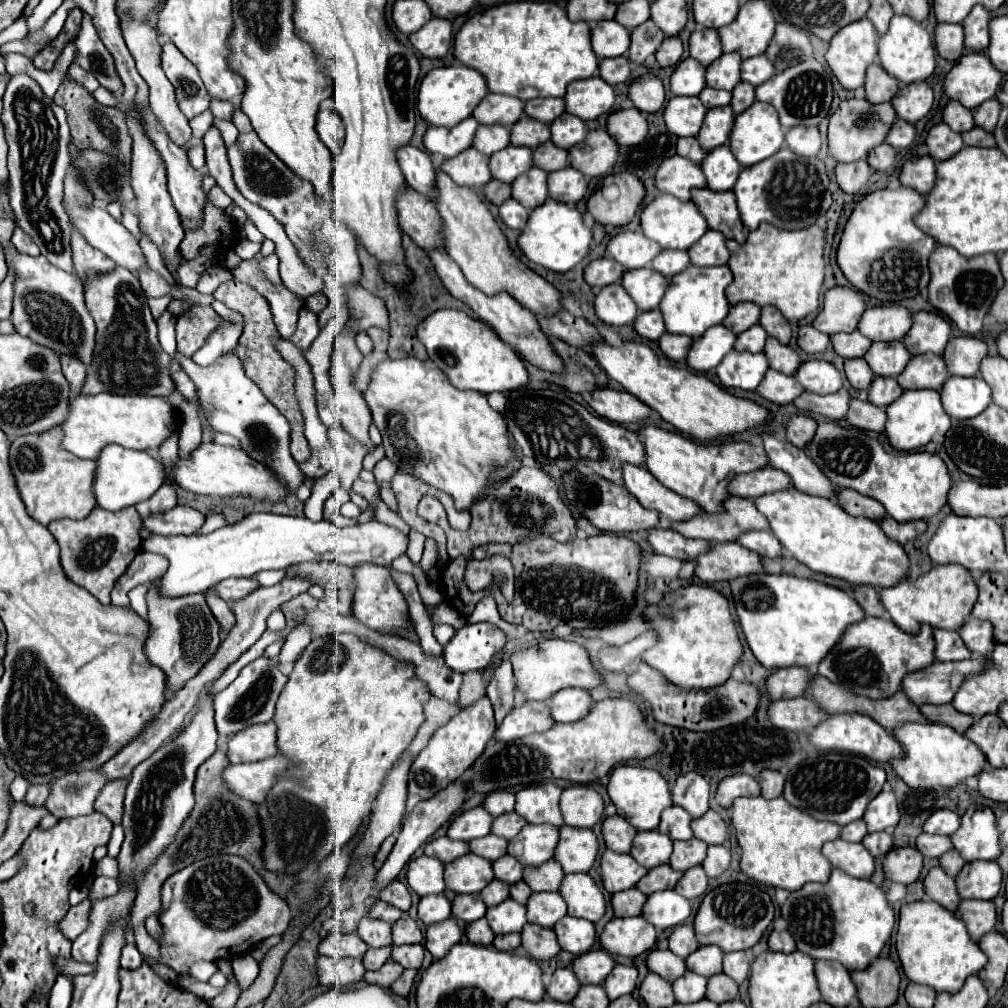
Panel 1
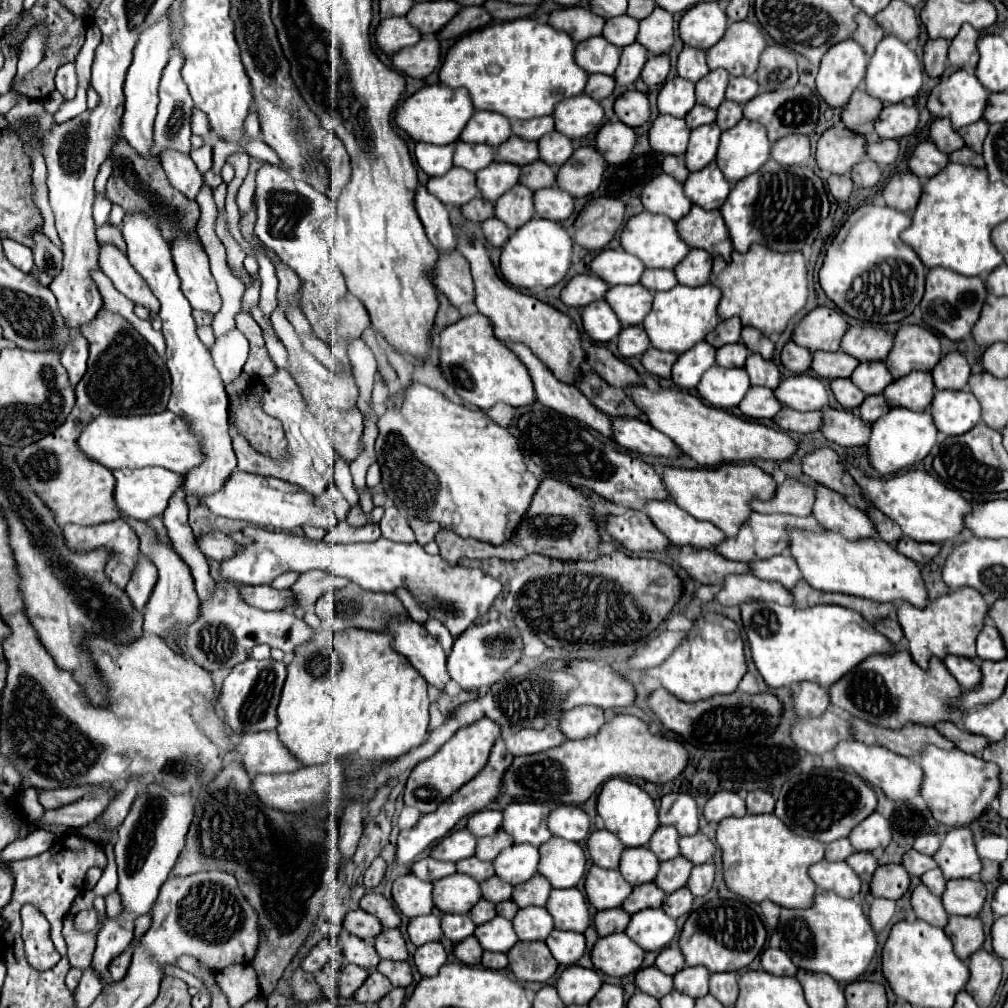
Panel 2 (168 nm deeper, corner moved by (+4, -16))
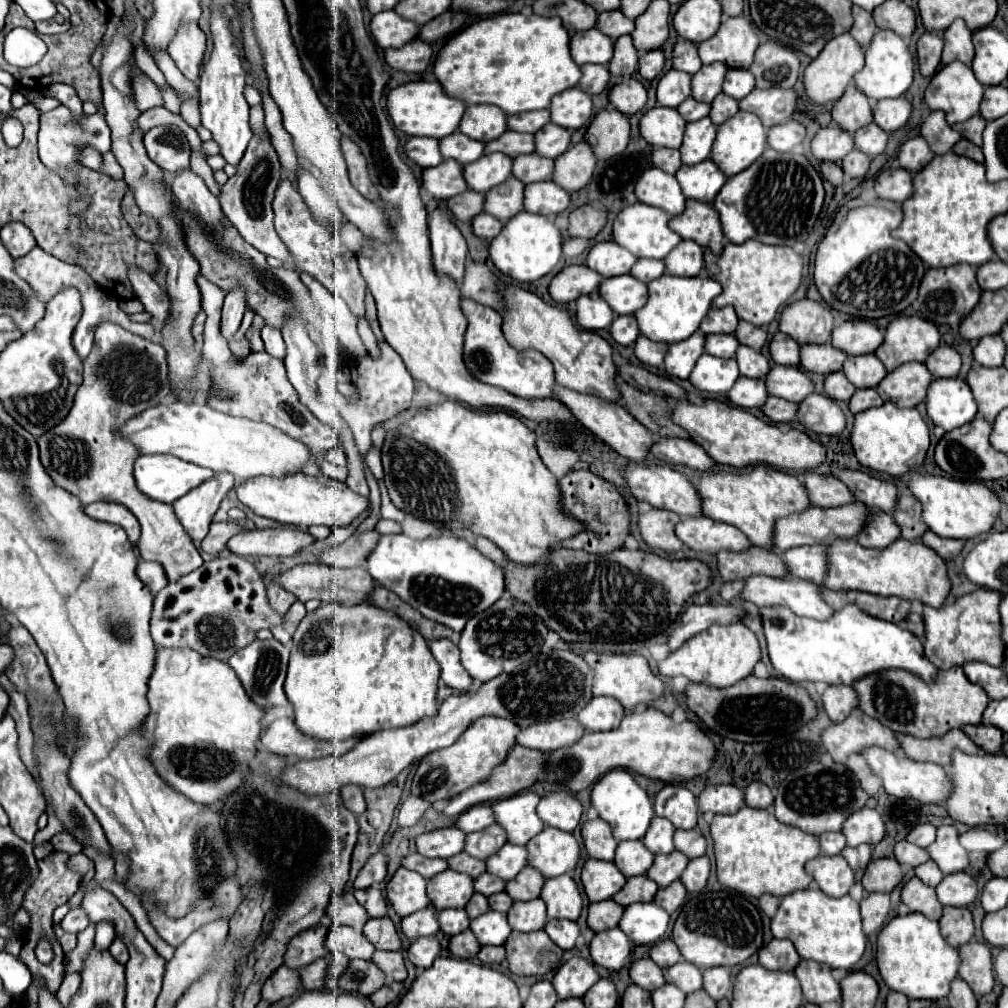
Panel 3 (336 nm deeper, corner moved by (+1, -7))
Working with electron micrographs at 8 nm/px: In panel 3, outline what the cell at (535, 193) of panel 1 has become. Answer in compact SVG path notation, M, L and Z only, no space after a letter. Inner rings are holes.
M510 175L506 183L500 183L498 187L492 187L484 195L484 211L506 223L516 213L522 211L522 195L524 195L524 183Z

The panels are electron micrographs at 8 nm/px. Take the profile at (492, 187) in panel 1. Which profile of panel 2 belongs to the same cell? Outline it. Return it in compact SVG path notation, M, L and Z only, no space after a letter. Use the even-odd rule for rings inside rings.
M475 198L475 200L471 200L469 204L465 204L463 208L461 208L461 212L463 212L463 216L467 218L467 220L473 220L473 222L483 222L483 220L489 220L489 218L493 218L495 216L495 206L489 202L489 200L483 200L483 198Z

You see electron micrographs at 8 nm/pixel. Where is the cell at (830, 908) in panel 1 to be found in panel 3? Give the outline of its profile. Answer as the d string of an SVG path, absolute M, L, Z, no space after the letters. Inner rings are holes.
M804 889L786 895L772 919L772 935L776 939L790 939L802 959L824 963L830 969L850 969L866 949L858 901L850 895L834 899L820 889Z

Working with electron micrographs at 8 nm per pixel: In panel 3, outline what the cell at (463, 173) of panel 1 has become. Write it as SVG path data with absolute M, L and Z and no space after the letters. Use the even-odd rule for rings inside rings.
M446 159L436 167L422 171L422 187L438 201L446 201L468 189L462 177L462 165L454 159Z

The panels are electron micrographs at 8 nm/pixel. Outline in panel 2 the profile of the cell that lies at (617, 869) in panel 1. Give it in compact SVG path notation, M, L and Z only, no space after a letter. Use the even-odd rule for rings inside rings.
M593 866L585 880L585 892L589 902L597 910L607 910L621 906L633 892L633 886L623 880L619 870L605 870Z

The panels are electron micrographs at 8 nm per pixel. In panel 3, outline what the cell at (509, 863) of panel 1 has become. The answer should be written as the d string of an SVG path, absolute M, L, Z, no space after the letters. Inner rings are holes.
M482 873L478 879L474 879L474 889L486 897L500 893L506 887L506 881L502 881L500 877L494 877L490 873Z

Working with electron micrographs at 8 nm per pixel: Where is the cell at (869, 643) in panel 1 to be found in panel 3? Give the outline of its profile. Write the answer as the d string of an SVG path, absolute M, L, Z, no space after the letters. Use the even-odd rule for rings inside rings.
M960 667L940 671L934 683L924 683L920 677L900 669L880 671L856 681L854 689L860 697L860 709L866 715L878 719L882 725L890 727L896 733L922 739L946 735L946 731L962 729L964 725L980 725L982 713L990 703L986 691L970 683Z

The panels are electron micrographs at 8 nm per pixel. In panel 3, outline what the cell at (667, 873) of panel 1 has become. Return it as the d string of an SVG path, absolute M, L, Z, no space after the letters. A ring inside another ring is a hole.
M638 875L638 877L630 877L622 887L622 891L618 891L618 895L614 895L612 899L618 905L626 907L636 901L652 901L656 891L658 891L658 885L654 881L650 881L646 875Z

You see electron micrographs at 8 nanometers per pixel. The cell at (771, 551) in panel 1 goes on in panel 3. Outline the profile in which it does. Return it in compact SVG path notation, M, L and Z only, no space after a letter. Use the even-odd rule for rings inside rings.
M804 545L804 547L794 547L784 553L784 563L790 571L792 577L800 579L810 579L814 583L822 583L828 571L828 555L826 547L822 545Z

